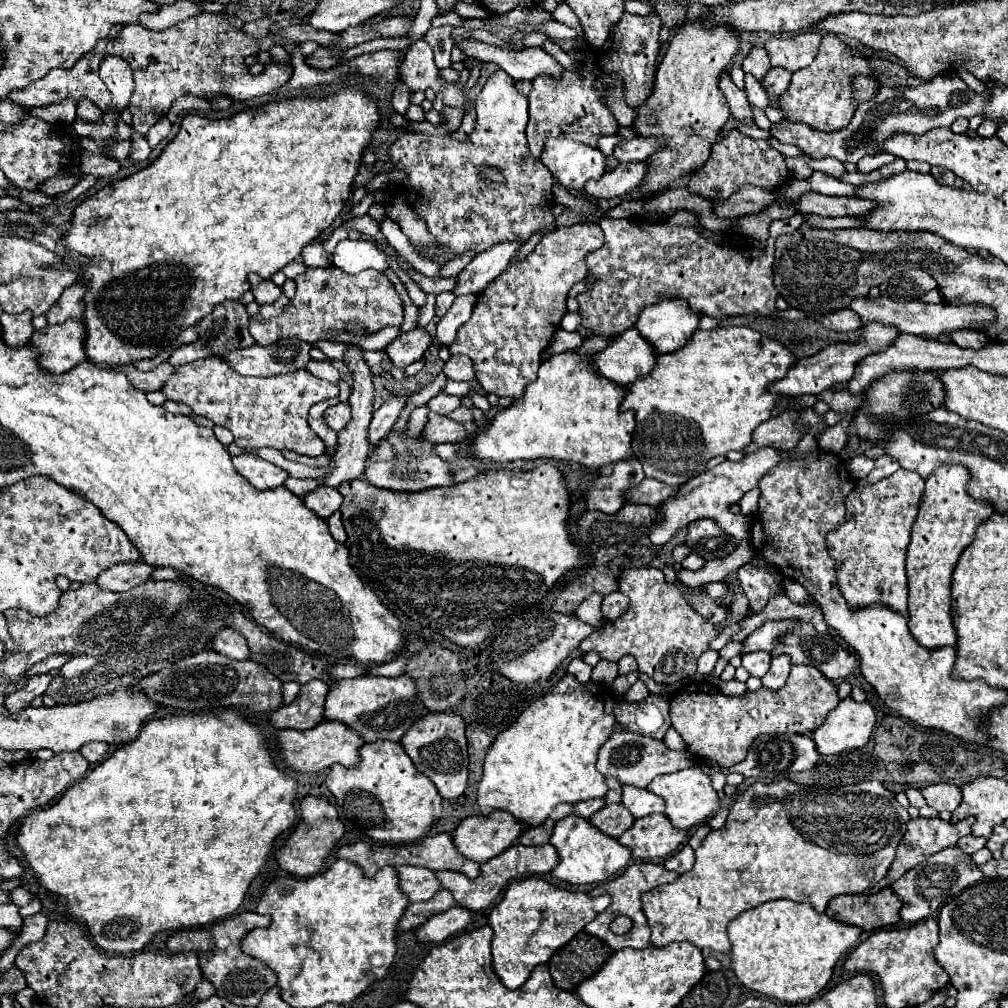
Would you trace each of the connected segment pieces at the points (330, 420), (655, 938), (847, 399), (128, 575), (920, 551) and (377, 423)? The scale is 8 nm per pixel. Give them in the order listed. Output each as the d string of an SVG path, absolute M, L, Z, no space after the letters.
M337 404L337 406L329 408L329 410L325 410L323 418L325 418L325 422L327 422L327 426L331 430L339 432L351 420L351 408L349 408L349 404Z
M791 780L773 784L753 784L741 800L729 810L723 830L713 830L695 850L695 864L675 882L653 888L643 894L643 912L649 920L651 942L667 946L675 940L689 940L697 948L713 952L729 952L727 926L741 912L763 902L789 898L809 902L815 910L825 912L829 900L839 894L861 894L879 882L891 868L897 846L907 832L911 816L881 782L859 782L853 786L817 788L801 786Z
M825 390L823 394L817 396L819 400L827 402L835 412L841 412L845 416L847 410L857 410L861 404L863 396L851 396L849 390L841 390L841 392L833 392L833 390Z
M143 560L137 562L123 562L107 568L107 572L99 574L97 584L105 590L113 592L127 592L147 580L151 580L151 574L157 570L157 566L151 566Z
M937 466L925 480L919 514L913 522L911 544L907 548L909 630L913 638L929 650L957 644L957 632L951 616L951 576L961 552L971 544L977 524L995 512L989 502L977 500L967 492L969 480L971 472L965 466Z
M409 394L391 396L389 400L383 402L383 406L379 410L373 412L373 420L371 420L371 426L369 426L371 446L375 446L393 428L393 424L399 420L401 410L407 406L407 402L409 402Z

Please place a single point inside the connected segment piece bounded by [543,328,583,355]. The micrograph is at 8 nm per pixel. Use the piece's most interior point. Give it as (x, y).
(563, 340)

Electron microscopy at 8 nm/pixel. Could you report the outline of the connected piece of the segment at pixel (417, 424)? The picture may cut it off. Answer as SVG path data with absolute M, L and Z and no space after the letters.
M423 404L411 412L411 418L409 418L409 434L411 436L417 436L423 430L423 426L427 424L427 414L429 414L427 404Z

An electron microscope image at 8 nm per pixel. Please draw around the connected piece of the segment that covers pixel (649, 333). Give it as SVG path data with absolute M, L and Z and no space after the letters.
M685 298L663 300L651 308L645 308L635 324L639 334L647 338L659 354L679 350L697 330L701 312L691 310Z

